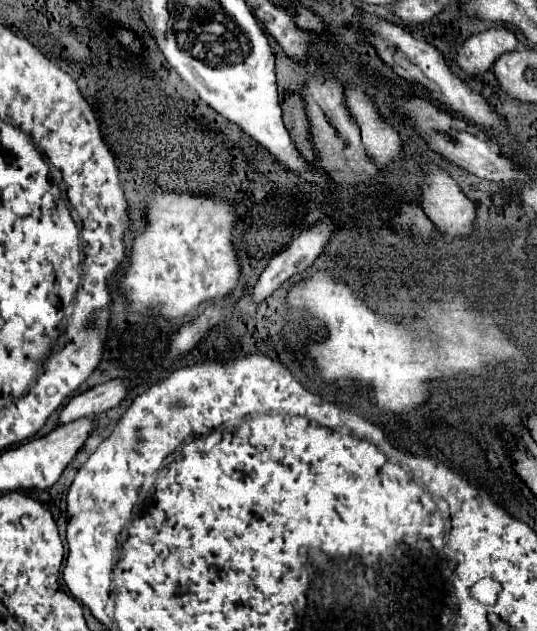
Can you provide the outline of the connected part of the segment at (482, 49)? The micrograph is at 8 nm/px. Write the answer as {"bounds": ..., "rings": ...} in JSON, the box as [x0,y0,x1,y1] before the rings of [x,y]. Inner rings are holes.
{"bounds":[458,28,518,76],"rings":[[[488,28],[480,34],[470,36],[458,52],[458,64],[462,70],[478,76],[486,72],[494,60],[510,50],[516,50],[518,38],[508,28]]]}

